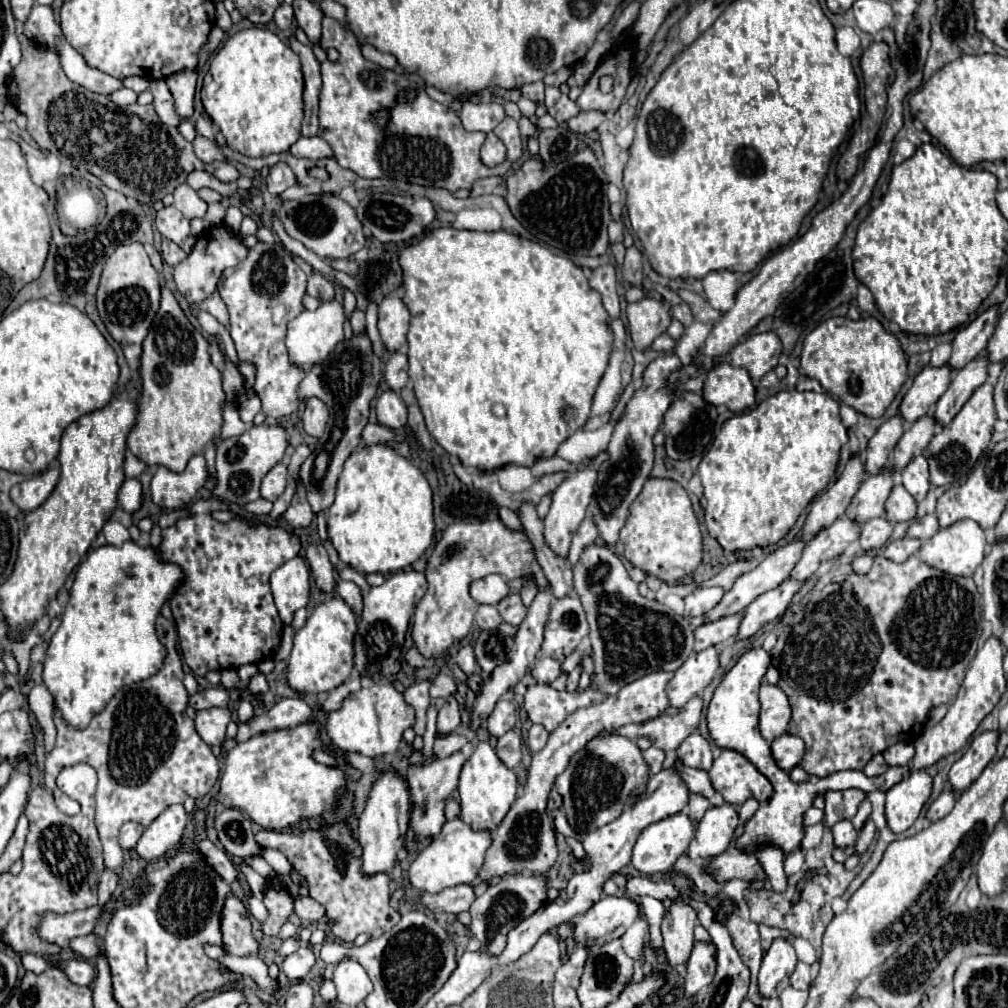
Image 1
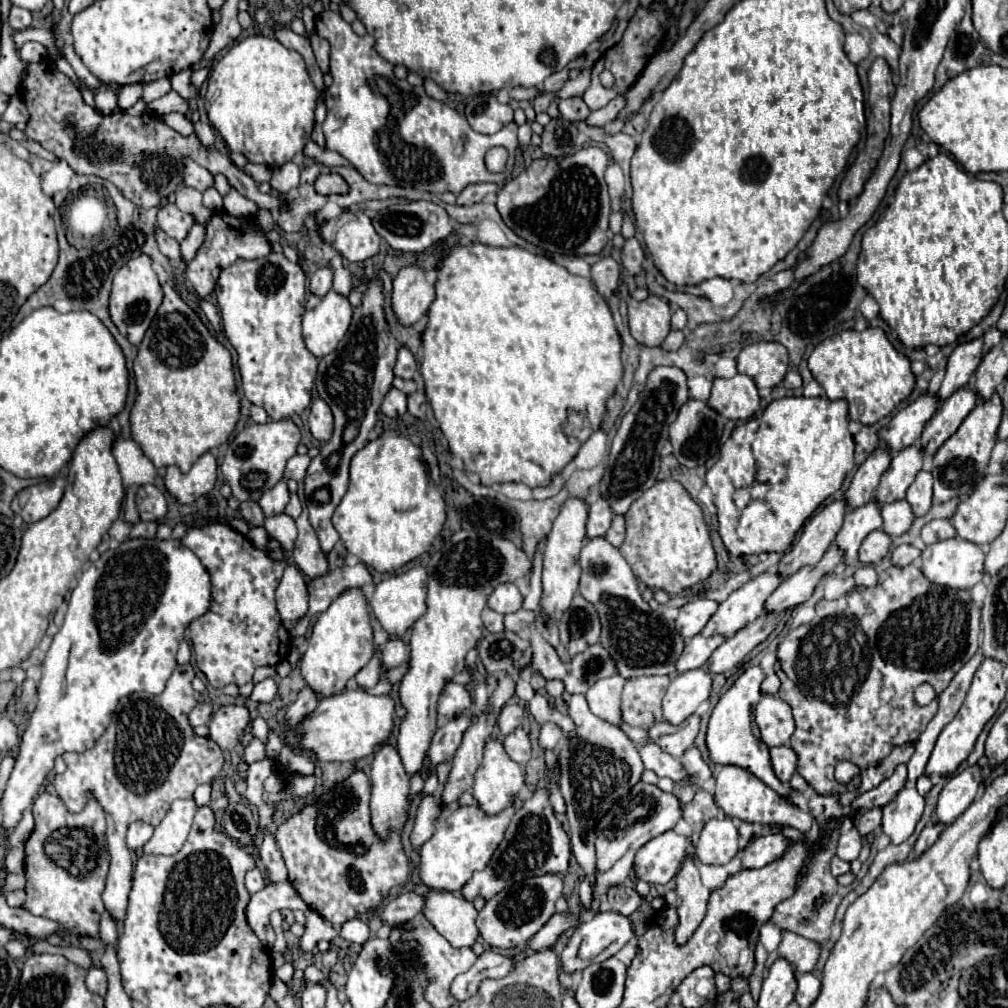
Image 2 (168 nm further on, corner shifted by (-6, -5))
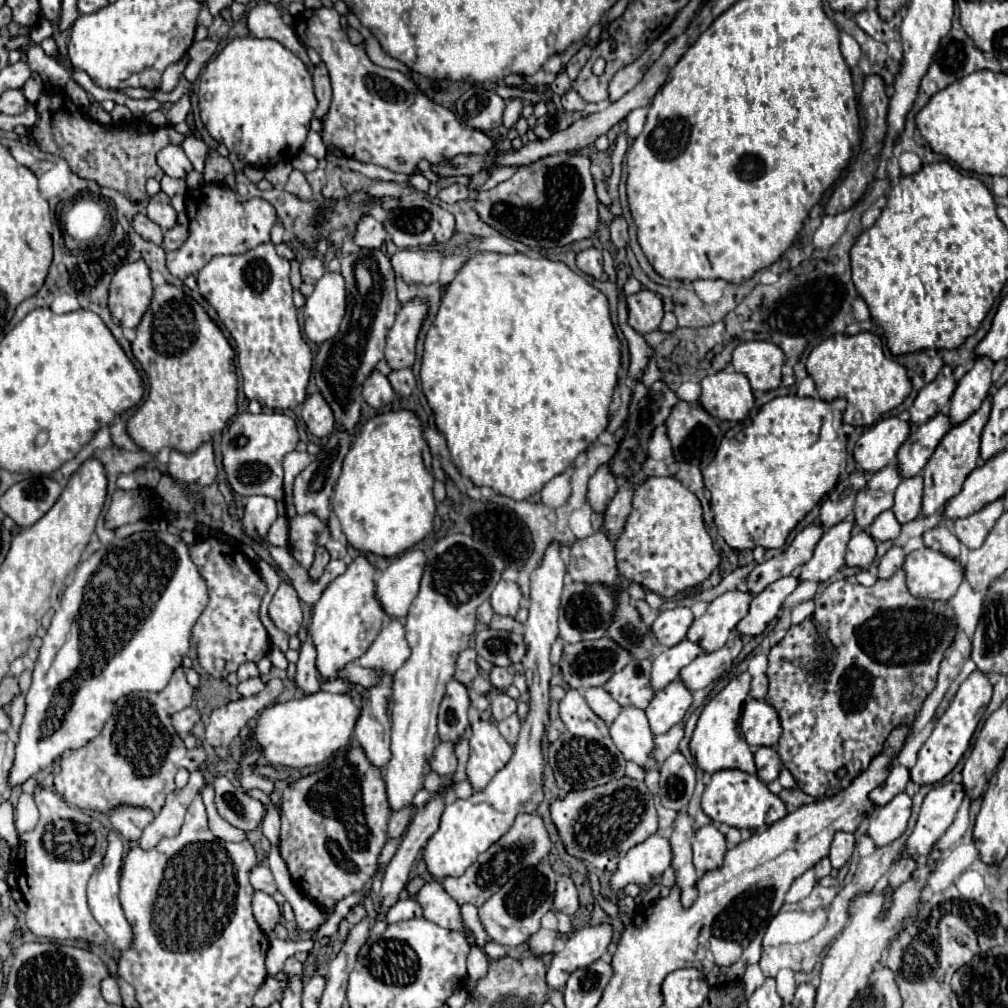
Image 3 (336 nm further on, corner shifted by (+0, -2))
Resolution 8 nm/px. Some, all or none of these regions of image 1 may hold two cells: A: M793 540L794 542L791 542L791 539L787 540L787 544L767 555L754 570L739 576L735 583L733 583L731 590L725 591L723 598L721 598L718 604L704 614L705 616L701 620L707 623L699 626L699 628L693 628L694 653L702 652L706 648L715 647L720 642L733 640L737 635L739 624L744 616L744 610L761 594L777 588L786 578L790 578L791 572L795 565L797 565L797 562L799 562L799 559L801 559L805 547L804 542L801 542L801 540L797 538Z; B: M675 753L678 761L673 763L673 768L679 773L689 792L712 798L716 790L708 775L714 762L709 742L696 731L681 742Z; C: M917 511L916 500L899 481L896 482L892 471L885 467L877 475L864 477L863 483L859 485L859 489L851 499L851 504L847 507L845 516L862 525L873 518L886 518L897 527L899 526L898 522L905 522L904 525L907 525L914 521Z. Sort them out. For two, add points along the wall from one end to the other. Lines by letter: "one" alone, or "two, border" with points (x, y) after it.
A: two, border (743, 613), (724, 615), (714, 621), (707, 622)
B: two, border (678, 761), (693, 767), (707, 772)
C: two, border (895, 481), (884, 502), (884, 517)

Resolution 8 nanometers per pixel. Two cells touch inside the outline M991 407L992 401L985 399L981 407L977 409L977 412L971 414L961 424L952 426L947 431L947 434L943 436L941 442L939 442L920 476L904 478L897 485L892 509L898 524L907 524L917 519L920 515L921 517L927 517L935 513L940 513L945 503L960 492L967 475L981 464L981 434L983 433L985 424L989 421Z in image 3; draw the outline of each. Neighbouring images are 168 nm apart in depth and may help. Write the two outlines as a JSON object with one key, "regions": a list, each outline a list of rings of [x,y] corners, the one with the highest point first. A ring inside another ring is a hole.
{"regions":[[[[985,399],[981,407],[977,409],[977,412],[971,414],[971,416],[961,422],[961,424],[952,426],[952,428],[947,431],[947,434],[943,436],[941,442],[939,442],[935,452],[933,452],[931,458],[929,458],[925,469],[923,469],[921,473],[924,480],[921,517],[940,513],[945,503],[960,492],[967,475],[981,464],[981,434],[983,433],[985,424],[989,421],[991,407],[992,401]]],[[[921,474],[914,478],[904,478],[897,485],[892,509],[898,524],[907,524],[920,516],[923,490],[924,480]]]]}

